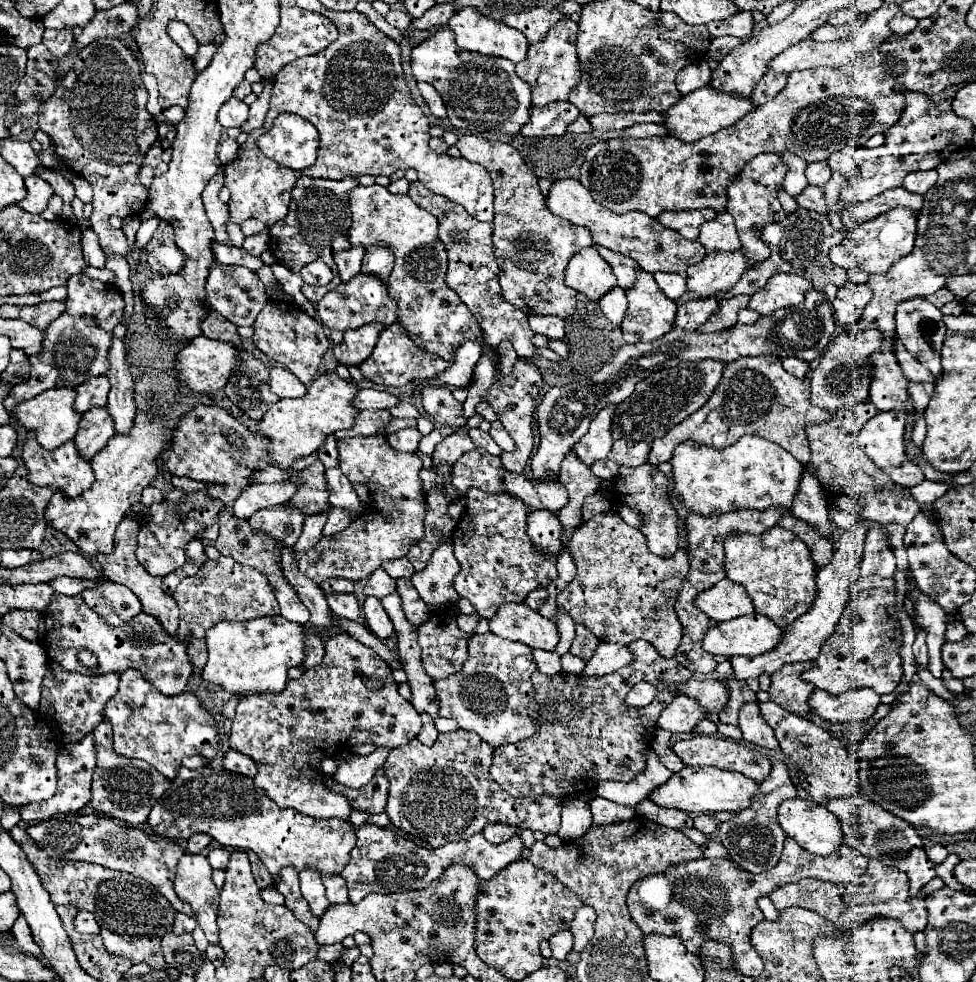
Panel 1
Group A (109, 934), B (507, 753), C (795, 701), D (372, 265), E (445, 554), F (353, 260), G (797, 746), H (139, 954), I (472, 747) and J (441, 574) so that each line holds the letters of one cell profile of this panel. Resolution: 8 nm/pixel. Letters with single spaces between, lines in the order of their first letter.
A H
B
C
D
E J
F
G
I

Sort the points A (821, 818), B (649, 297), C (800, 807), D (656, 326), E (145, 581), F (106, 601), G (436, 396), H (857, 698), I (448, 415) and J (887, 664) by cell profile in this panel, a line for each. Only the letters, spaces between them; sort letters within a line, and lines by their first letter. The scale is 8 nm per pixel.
A C
B D
E
F
G I
H
J

